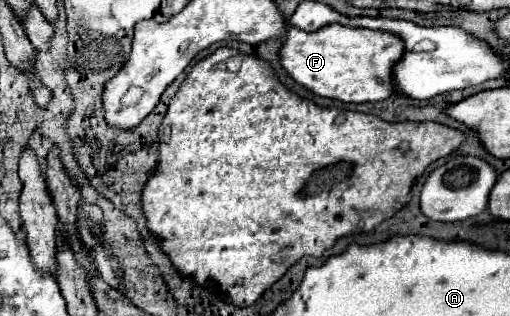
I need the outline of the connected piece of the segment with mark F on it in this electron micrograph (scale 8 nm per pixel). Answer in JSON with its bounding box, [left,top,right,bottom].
[278,23,404,103]

